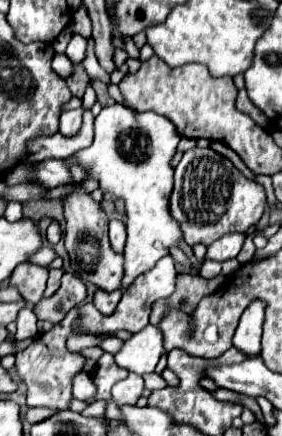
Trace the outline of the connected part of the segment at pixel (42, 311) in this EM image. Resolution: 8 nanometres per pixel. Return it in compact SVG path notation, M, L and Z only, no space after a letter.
M64 273L60 289L50 299L42 299L34 307L34 313L38 315L38 319L46 319L50 323L58 323L58 321L64 319L64 315L72 307L80 305L84 301L84 297L86 297L84 281L74 273Z

